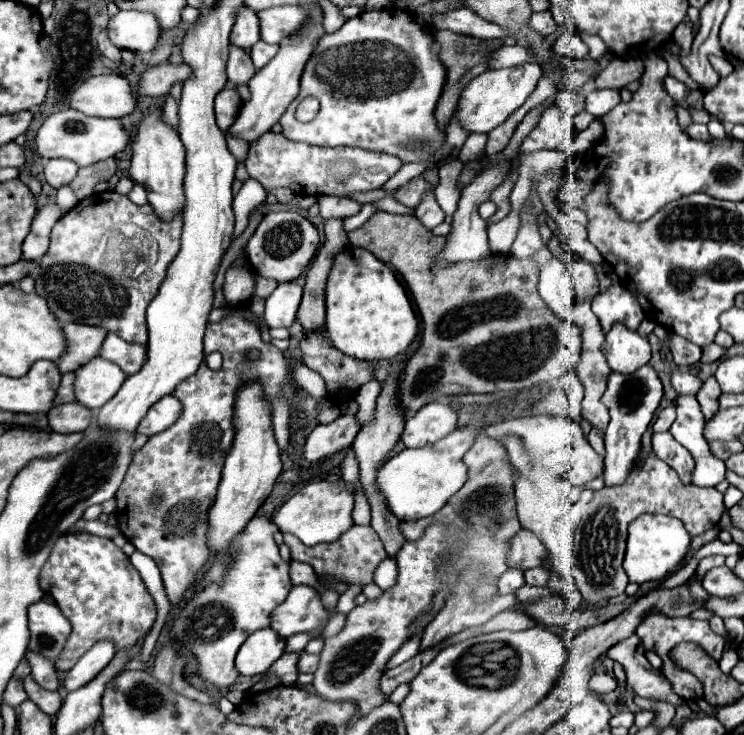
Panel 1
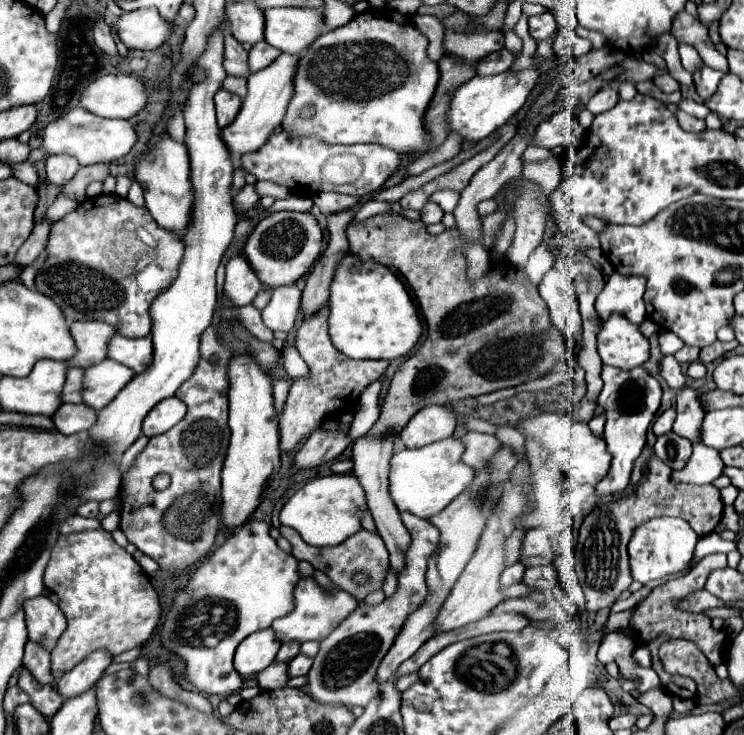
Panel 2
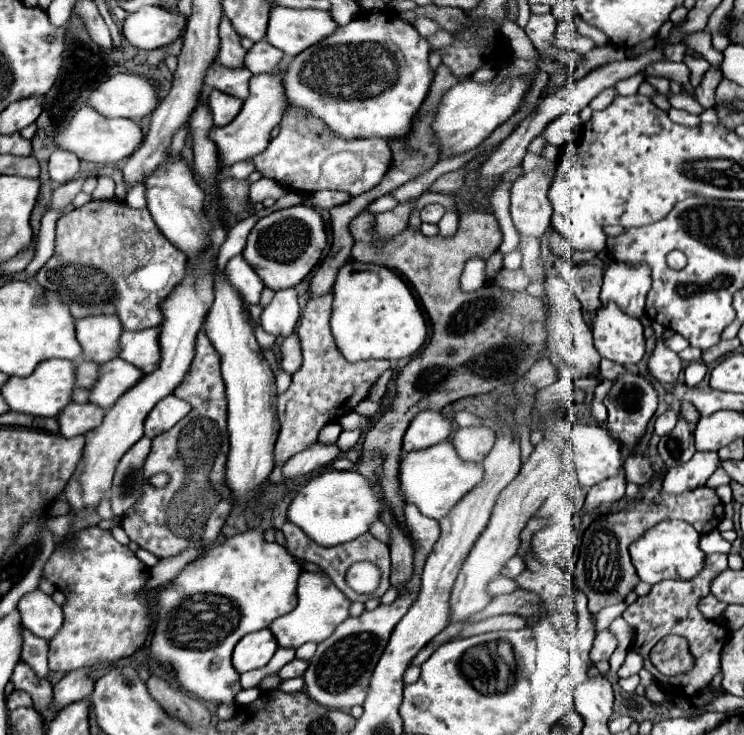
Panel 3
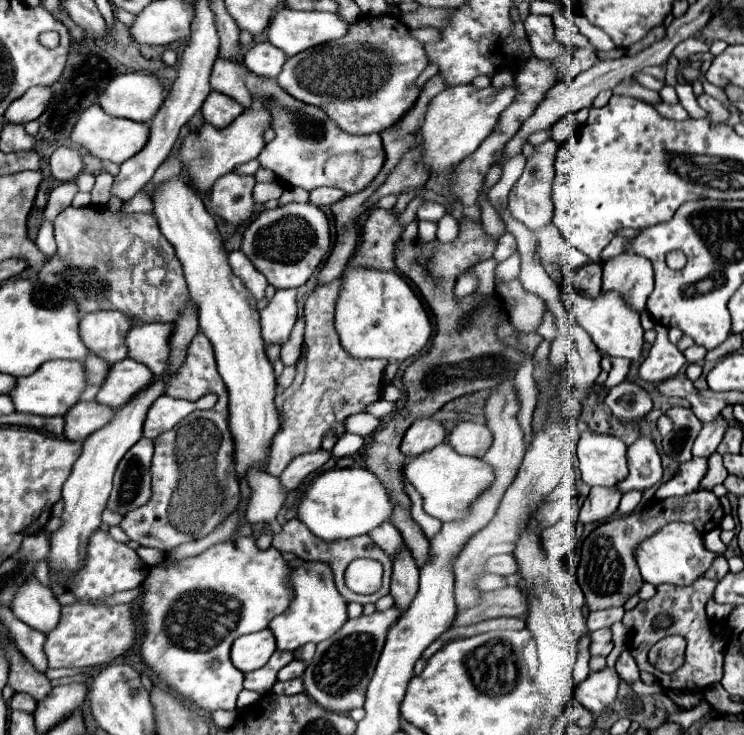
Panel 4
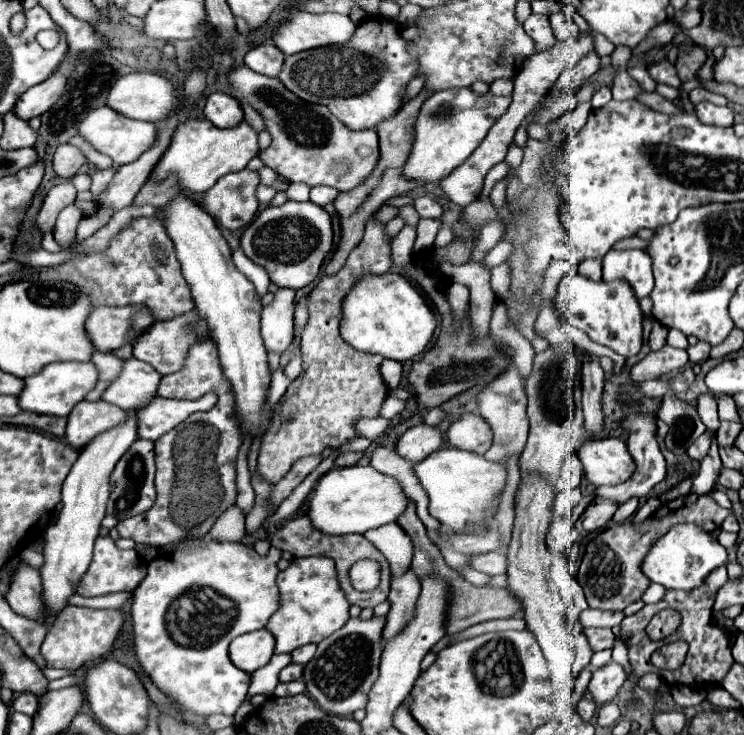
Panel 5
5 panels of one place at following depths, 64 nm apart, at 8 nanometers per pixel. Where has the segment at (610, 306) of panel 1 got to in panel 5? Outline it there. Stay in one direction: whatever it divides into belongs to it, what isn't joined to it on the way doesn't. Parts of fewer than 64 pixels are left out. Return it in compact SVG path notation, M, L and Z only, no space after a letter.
M610 250L602 258L604 274L602 280L628 280L632 290L636 292L636 298L644 298L654 288L654 276L652 276L652 258L646 250Z

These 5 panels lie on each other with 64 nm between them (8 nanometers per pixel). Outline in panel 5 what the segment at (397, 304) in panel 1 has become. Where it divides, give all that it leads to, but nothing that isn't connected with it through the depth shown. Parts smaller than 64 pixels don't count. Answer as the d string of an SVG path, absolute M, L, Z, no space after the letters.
M390 272L380 276L370 274L362 276L344 298L340 330L344 340L356 350L404 362L426 350L436 330L436 316L426 298L408 278Z

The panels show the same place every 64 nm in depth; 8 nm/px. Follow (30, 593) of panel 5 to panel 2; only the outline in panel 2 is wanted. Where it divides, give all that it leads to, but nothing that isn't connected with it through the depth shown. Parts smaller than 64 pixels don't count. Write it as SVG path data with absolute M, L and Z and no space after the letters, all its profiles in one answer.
M40 594L24 602L24 614L30 640L36 640L38 644L44 644L44 648L52 650L66 628L66 618L58 604Z

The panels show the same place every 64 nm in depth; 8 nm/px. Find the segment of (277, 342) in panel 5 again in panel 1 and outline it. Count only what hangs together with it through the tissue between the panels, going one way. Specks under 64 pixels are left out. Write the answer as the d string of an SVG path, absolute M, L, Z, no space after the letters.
M294 282L278 284L276 290L266 298L266 310L264 310L264 322L268 328L290 328L298 306L302 300L302 288Z

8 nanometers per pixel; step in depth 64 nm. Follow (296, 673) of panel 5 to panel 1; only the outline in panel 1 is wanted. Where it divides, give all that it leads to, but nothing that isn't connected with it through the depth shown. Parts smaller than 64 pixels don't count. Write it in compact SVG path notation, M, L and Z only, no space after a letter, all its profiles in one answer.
M300 652L300 658L298 658L298 672L300 674L312 674L316 670L316 660L318 656L314 654L308 654L308 652Z

